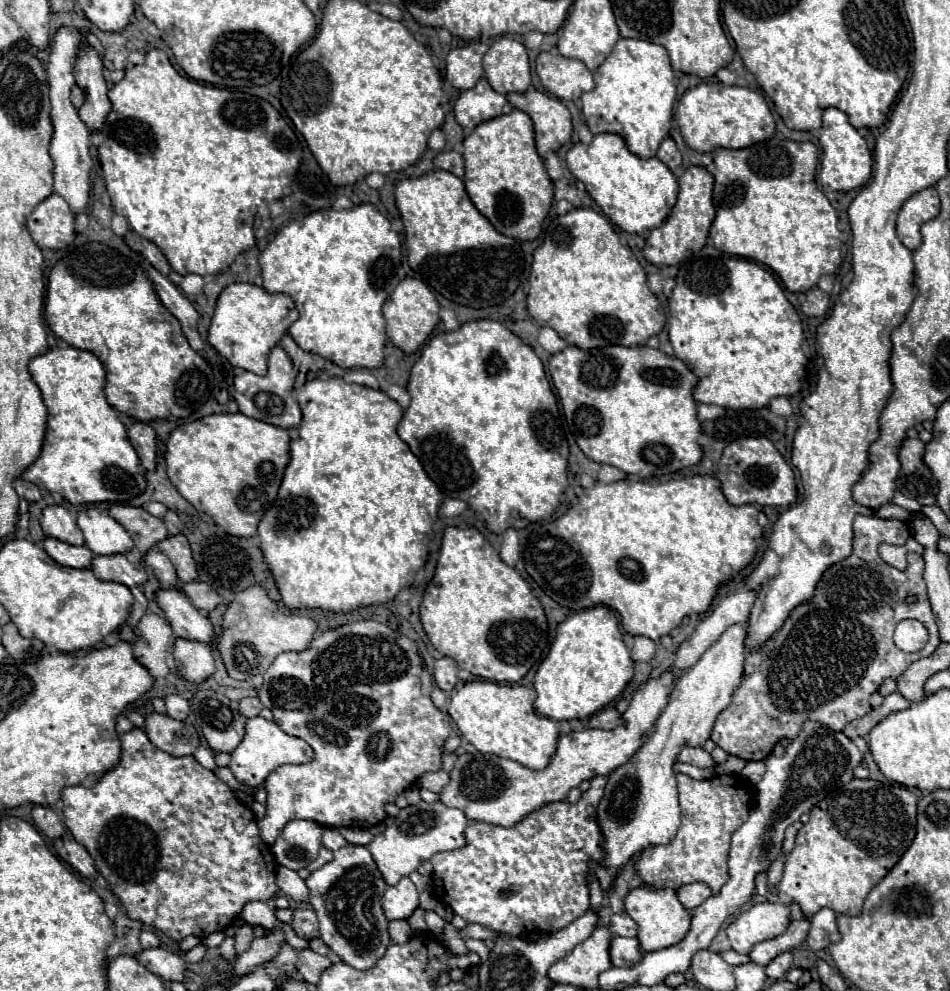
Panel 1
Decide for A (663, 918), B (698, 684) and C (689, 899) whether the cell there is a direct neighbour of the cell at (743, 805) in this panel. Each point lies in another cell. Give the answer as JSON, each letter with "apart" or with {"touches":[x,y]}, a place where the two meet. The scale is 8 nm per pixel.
{"A":{"touches":[660,887]},"B":{"touches":[679,825]},"C":{"touches":[696,882]}}

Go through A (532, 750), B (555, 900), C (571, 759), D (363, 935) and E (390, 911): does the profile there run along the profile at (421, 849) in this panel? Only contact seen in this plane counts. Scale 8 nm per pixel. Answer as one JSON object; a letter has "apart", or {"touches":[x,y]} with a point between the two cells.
{"A":"apart","B":{"touches":[455,848]},"C":{"touches":[455,807]},"D":{"touches":[376,865]},"E":{"touches":[399,880]}}

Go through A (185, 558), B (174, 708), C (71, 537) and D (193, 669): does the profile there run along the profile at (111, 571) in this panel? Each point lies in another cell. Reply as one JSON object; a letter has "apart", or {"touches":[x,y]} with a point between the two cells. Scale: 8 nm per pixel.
{"A":"apart","B":"apart","C":"apart","D":"apart"}

